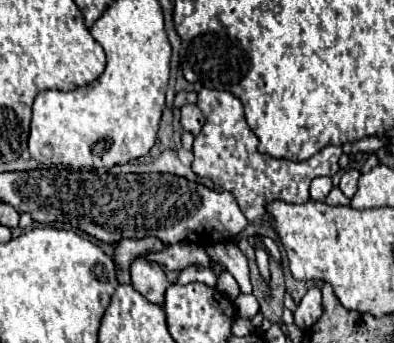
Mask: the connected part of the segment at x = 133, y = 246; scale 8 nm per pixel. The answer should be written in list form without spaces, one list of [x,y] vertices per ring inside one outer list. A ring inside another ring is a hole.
[[[145,237],[145,239],[123,239],[119,245],[117,245],[117,251],[115,251],[115,263],[123,269],[127,269],[131,265],[133,259],[137,259],[139,255],[145,255],[149,251],[161,251],[165,249],[167,243],[159,241],[157,237]]]

